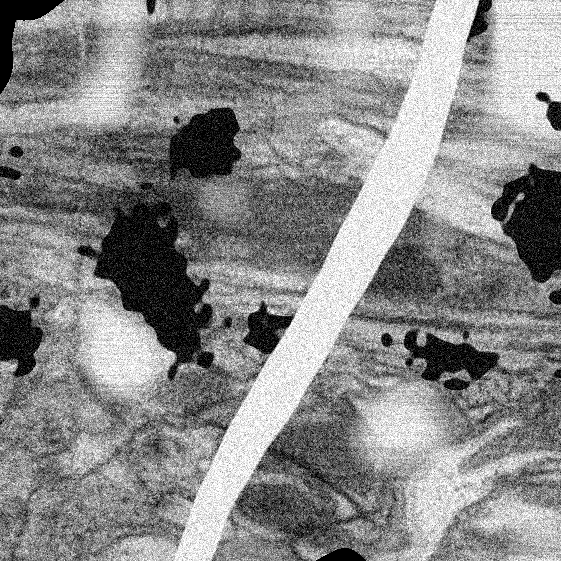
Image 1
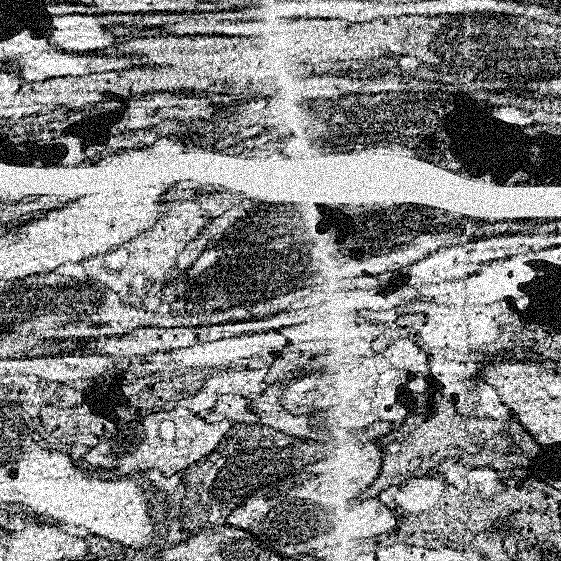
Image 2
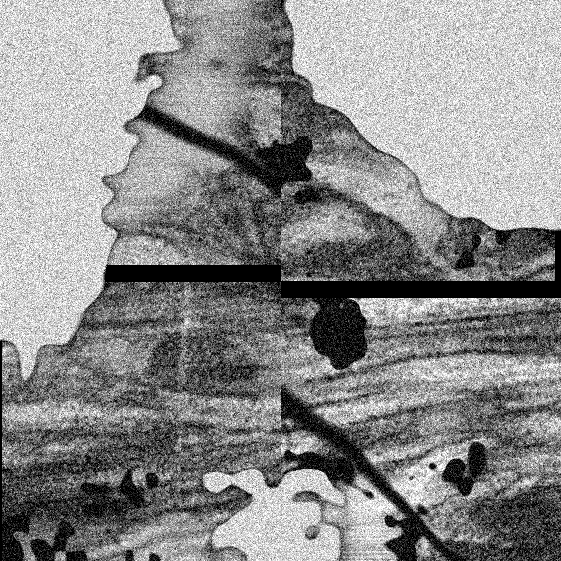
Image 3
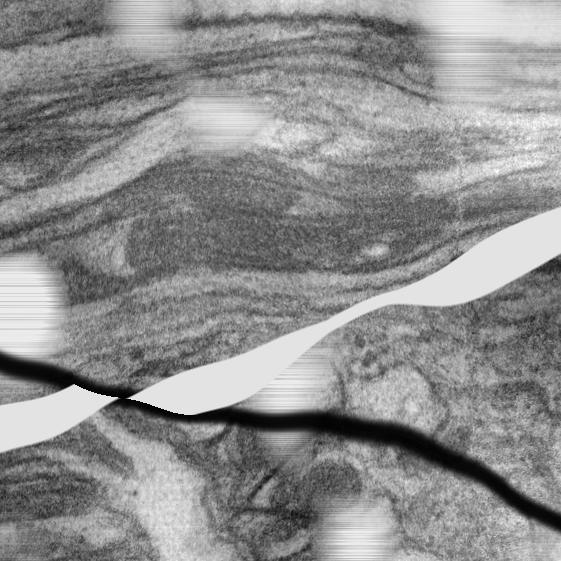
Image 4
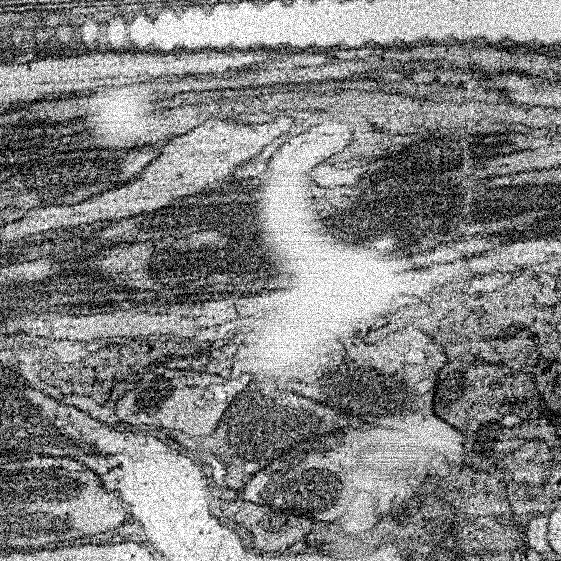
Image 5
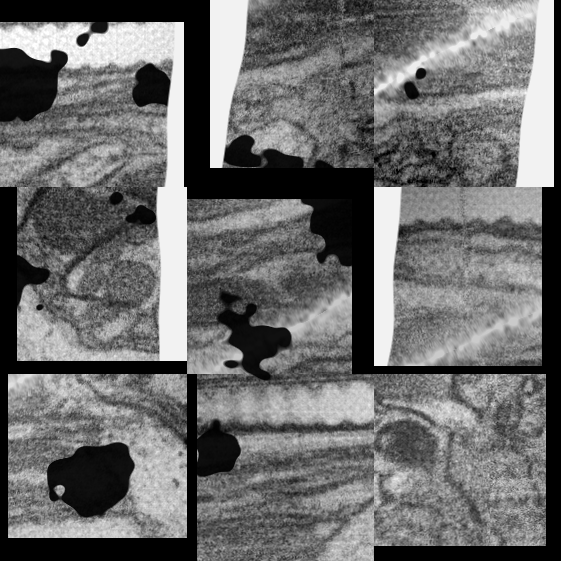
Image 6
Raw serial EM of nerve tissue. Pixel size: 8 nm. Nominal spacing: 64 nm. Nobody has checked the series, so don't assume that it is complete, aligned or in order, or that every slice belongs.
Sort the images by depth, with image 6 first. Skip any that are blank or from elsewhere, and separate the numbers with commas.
6, 5, 4, 1, 3, 2

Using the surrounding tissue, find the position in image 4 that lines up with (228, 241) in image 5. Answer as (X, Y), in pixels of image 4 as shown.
(204, 212)

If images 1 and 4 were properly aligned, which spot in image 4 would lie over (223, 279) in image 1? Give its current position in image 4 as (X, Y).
(325, 293)

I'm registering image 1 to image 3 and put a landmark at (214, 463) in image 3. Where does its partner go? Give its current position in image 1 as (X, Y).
(48, 166)

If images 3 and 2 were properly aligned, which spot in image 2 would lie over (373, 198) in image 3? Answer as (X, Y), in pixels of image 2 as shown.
(93, 519)

